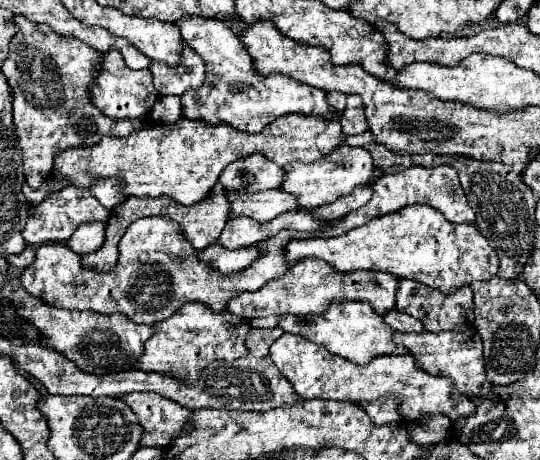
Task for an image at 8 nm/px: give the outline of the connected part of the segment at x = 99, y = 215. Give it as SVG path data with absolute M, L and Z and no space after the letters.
M66 186L66 188L50 194L42 204L30 208L30 216L22 230L22 236L24 236L26 244L32 244L32 246L40 246L46 242L62 242L62 240L68 240L82 222L90 222L90 220L106 222L108 216L110 216L110 212L102 204L98 204L98 200L90 194L88 188Z

